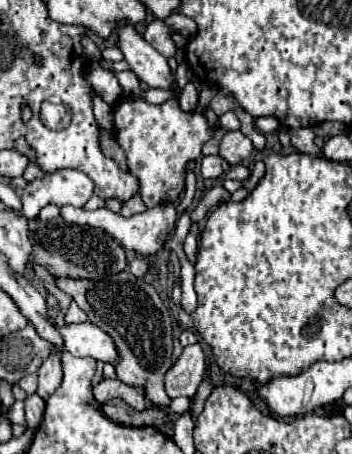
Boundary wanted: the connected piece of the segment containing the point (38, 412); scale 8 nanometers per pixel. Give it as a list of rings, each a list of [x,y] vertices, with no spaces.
[[[32,393],[28,395],[28,399],[24,401],[24,407],[26,407],[26,427],[30,429],[38,429],[42,419],[44,419],[44,409],[46,409],[46,403],[40,395]]]

